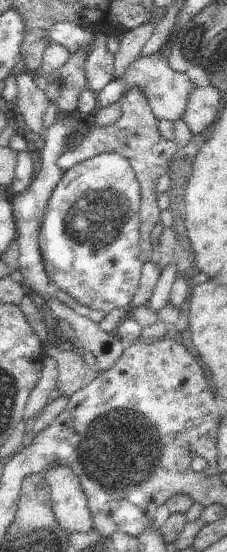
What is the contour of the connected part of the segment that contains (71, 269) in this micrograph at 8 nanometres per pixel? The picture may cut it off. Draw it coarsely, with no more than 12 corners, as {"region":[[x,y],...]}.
{"region":[[101,153],[64,172],[38,236],[52,285],[127,311],[140,184]]}

